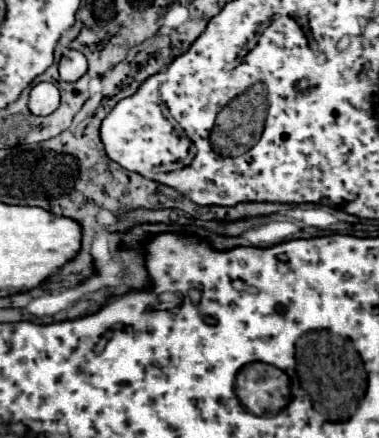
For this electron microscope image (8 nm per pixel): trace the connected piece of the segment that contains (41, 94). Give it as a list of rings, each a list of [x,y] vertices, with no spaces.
[[[39,82],[31,88],[29,110],[35,116],[47,116],[59,108],[59,90],[51,82]]]

